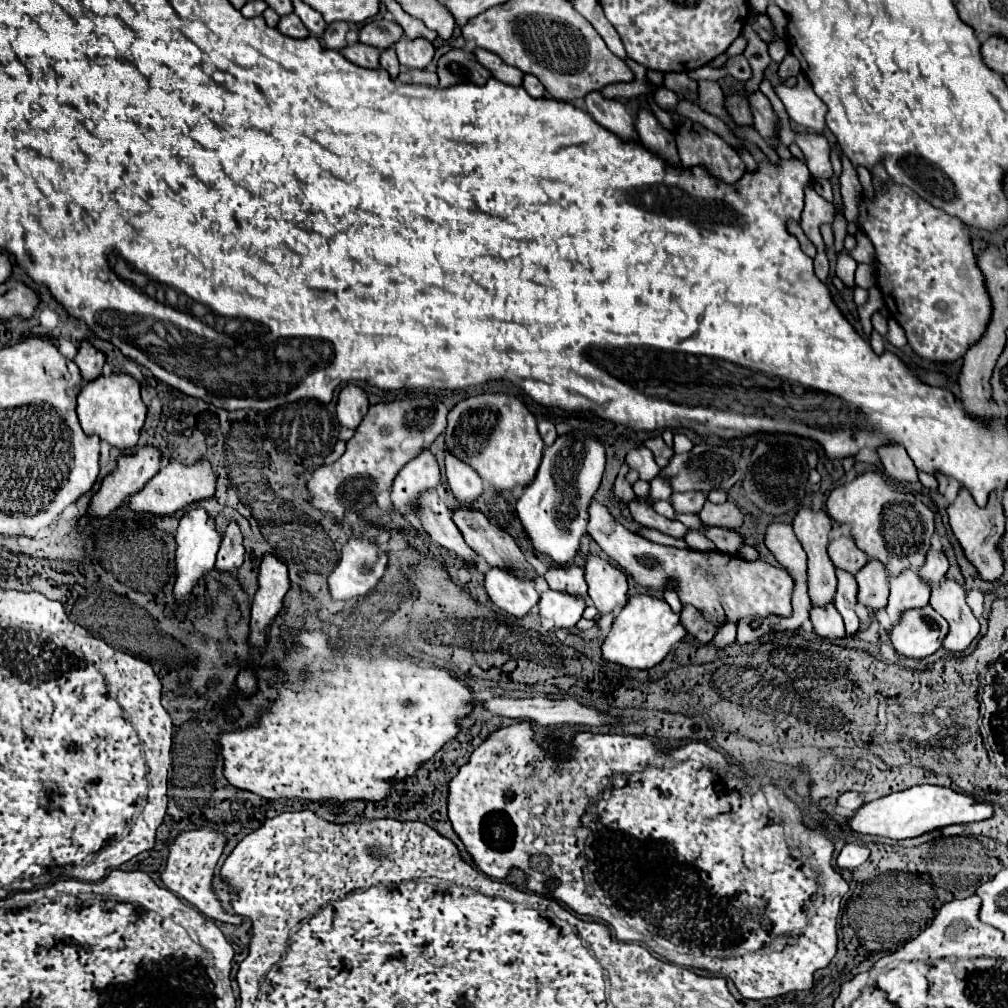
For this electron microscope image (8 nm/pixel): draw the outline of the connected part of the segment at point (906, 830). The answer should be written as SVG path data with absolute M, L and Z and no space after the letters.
M924 784L862 804L862 808L858 808L858 812L854 812L848 818L848 830L860 836L882 836L900 840L900 838L914 838L924 832L944 828L950 824L968 824L976 820L986 820L992 816L992 812L994 810L990 804L980 804L970 796L958 794L950 788Z

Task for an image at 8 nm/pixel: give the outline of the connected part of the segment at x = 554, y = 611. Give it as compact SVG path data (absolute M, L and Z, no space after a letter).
M546 590L540 594L540 620L550 628L574 628L582 618L586 602L582 598L574 598L570 594L562 594L556 590Z

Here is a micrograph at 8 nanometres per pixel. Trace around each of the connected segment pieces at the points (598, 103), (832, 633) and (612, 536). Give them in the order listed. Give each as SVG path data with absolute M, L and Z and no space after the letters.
M588 92L584 98L584 104L598 124L612 130L624 140L632 140L632 138L638 140L634 130L634 118L628 114L624 104L612 98L604 98L602 92Z
M828 604L826 608L816 608L816 606L812 606L810 620L812 620L812 624L814 624L814 632L816 632L820 638L824 638L824 640L836 642L836 640L842 640L842 638L846 636L842 616L840 616L838 610L834 608L834 604Z
M592 500L590 504L588 534L598 542L598 546L616 562L616 566L626 572L638 586L648 590L666 590L668 584L676 590L682 606L694 606L706 622L714 622L718 630L728 622L750 620L750 628L760 628L768 616L788 618L792 612L790 596L794 592L794 580L784 568L772 566L764 560L742 560L724 552L698 552L688 548L674 548L650 542L616 522L608 508Z

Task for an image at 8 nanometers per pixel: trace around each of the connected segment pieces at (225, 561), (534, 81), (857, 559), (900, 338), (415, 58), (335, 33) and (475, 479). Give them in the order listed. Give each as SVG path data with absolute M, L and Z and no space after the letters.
M230 524L222 538L214 568L218 568L218 572L234 572L238 566L242 566L244 554L246 550L242 546L242 534L238 530L238 524Z
M526 74L526 76L524 76L522 88L524 88L532 98L542 98L542 96L544 96L544 92L546 92L546 88L540 84L540 80L538 80L538 78L534 78L534 76L530 76L530 74Z
M850 536L832 540L828 544L828 556L836 568L842 568L850 574L856 574L868 562L866 554L854 546L854 540Z
M890 318L890 320L888 320L888 336L886 336L886 340L888 340L890 344L898 346L898 348L906 344L906 334L904 334L902 326L900 326L894 318Z
M406 36L402 40L398 40L394 44L398 60L404 68L426 68L432 58L434 58L434 46L430 40L426 38L414 38L414 40L406 40Z
M334 22L326 26L326 32L322 36L326 48L330 50L342 50L346 46L346 34L348 34L348 24L346 22Z
M446 454L446 476L454 498L458 500L460 508L472 508L472 504L482 494L482 480L480 476L458 458Z

